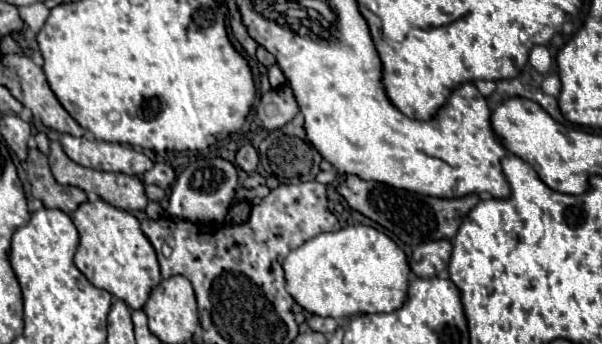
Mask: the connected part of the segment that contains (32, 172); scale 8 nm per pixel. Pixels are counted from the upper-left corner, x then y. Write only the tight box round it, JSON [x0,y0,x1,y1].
[27,147,87,213]

